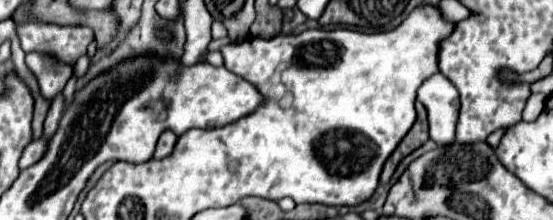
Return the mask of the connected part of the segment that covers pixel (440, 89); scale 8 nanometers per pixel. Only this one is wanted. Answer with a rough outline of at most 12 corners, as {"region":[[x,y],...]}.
{"region":[[443,74],[419,86],[429,114],[429,138],[451,144],[459,92]]}

